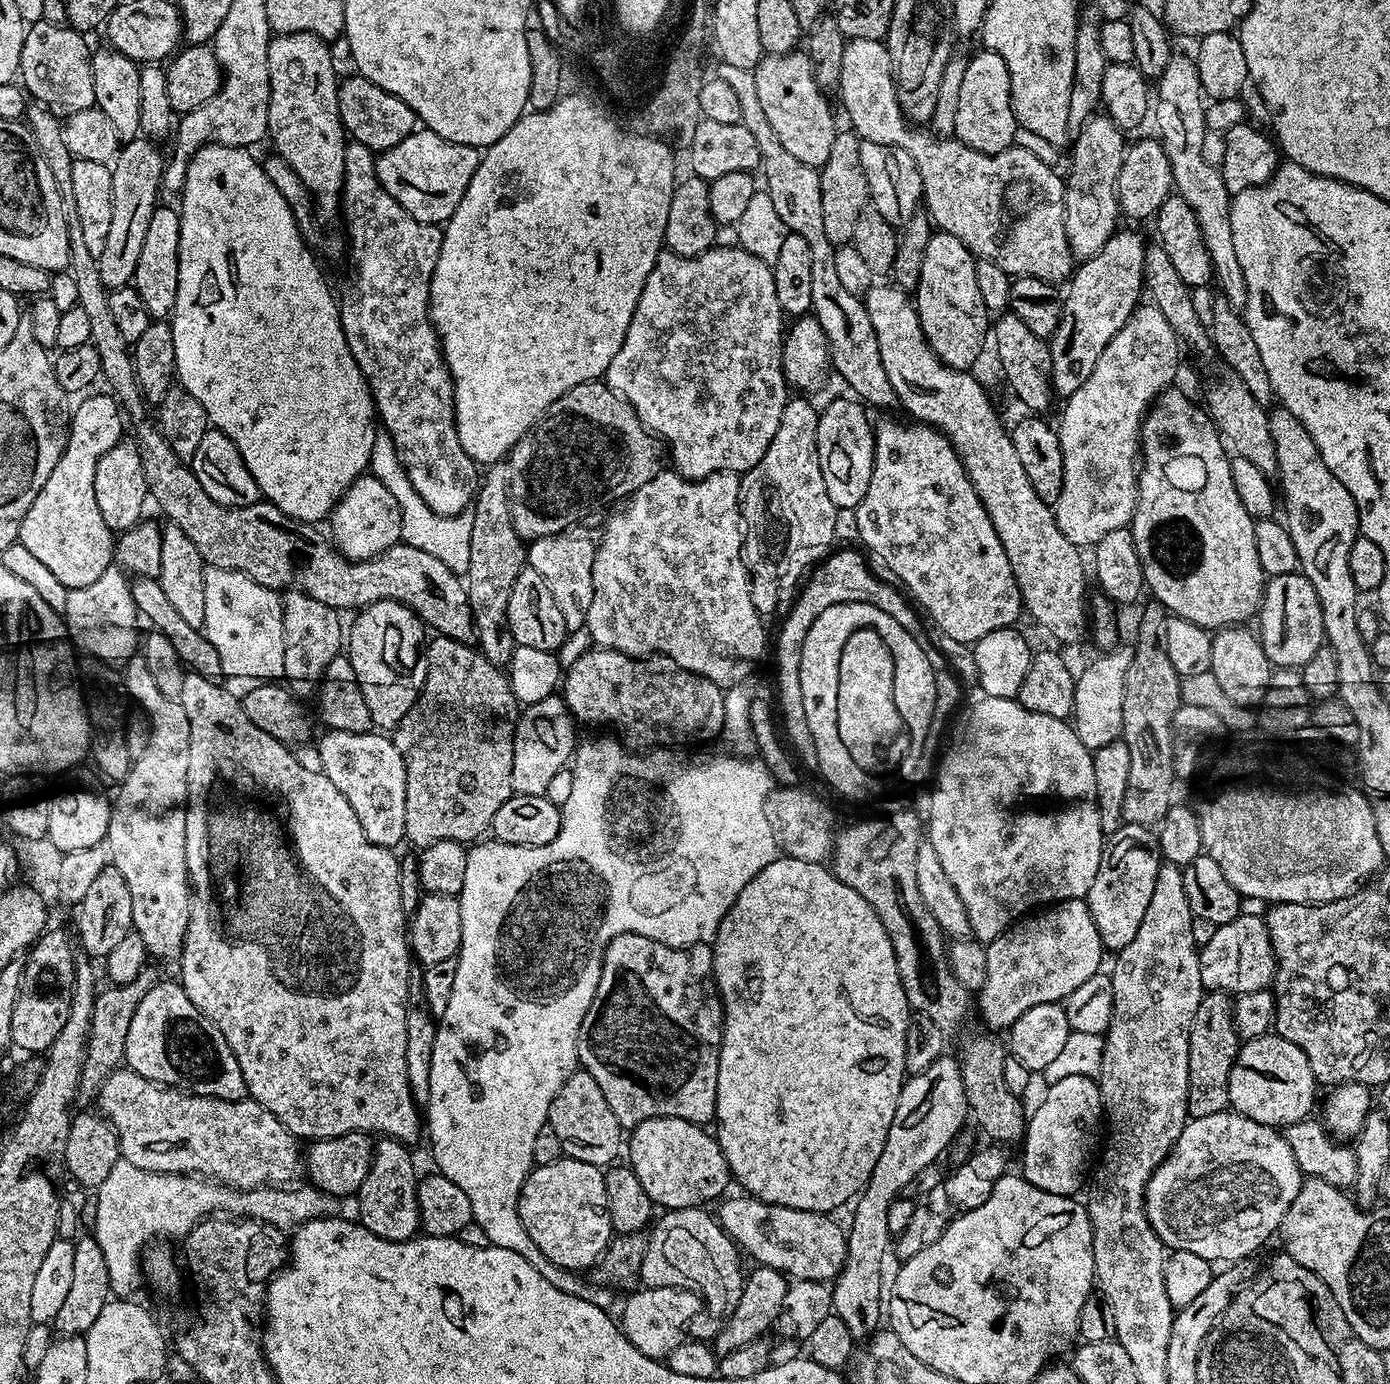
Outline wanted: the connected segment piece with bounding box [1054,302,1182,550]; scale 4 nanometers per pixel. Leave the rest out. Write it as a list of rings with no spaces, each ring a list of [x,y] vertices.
[[[1151,302],[1141,303],[1130,314],[1130,318],[1124,323],[1122,330],[1118,330],[1118,334],[1114,334],[1114,338],[1110,338],[1106,350],[1102,350],[1102,358],[1098,358],[1098,362],[1094,362],[1094,371],[1091,372],[1090,378],[1086,378],[1086,382],[1082,382],[1082,386],[1078,386],[1078,390],[1074,390],[1074,394],[1067,397],[1065,404],[1068,405],[1065,406],[1064,413],[1060,416],[1060,424],[1058,423],[1060,445],[1062,446],[1062,466],[1064,467],[1064,473],[1062,474],[1062,494],[1058,494],[1054,511],[1058,530],[1062,530],[1062,534],[1066,534],[1066,538],[1070,538],[1070,542],[1074,542],[1077,548],[1081,550],[1091,549],[1102,538],[1106,538],[1106,534],[1110,534],[1110,530],[1127,528],[1131,525],[1132,515],[1136,509],[1136,481],[1138,479],[1138,457],[1140,454],[1140,423],[1144,421],[1144,413],[1148,411],[1152,401],[1173,383],[1175,370],[1182,363],[1180,349],[1182,349],[1182,344],[1177,339],[1174,330],[1166,320],[1165,315],[1162,314],[1162,311],[1156,308]]]

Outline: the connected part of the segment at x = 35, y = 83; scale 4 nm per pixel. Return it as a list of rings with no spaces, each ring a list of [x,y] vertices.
[[[41,19],[31,23],[26,30],[17,53],[18,74],[24,90],[61,120],[95,107],[92,52],[85,42],[85,35],[67,25]]]

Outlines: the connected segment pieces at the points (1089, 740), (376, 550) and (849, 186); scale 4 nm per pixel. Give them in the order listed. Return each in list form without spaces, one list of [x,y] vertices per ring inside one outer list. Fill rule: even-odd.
[[[1108,650],[1084,669],[1079,669],[1074,690],[1074,706],[1070,723],[1078,738],[1089,750],[1106,746],[1122,736],[1122,698],[1124,697],[1124,670],[1126,656],[1120,650]]]
[[[371,474],[358,477],[340,497],[330,517],[330,539],[337,552],[347,560],[370,560],[400,540],[402,510],[394,502],[394,494]]]
[[[851,130],[837,131],[834,142],[830,146],[830,156],[818,169],[823,225],[829,242],[835,246],[851,241],[854,225],[858,222],[858,214],[862,214],[862,210],[870,204],[866,174],[862,170],[862,158],[858,155],[860,141],[860,137]]]

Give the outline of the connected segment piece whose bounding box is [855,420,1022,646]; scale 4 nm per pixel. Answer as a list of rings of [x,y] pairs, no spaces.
[[[884,420],[880,425],[878,423],[875,425],[876,449],[874,450],[874,466],[870,474],[870,486],[866,490],[862,502],[855,508],[858,534],[860,536],[858,540],[860,544],[864,543],[897,576],[895,579],[907,589],[910,596],[910,591],[912,591],[913,597],[911,596],[911,599],[921,609],[924,607],[932,615],[933,622],[950,639],[957,640],[958,643],[965,644],[965,646],[971,646],[977,640],[986,638],[986,634],[990,634],[994,630],[1011,628],[1017,623],[1015,620],[1022,616],[1022,601],[1018,590],[1018,582],[1014,578],[1014,570],[1010,570],[1010,558],[1006,558],[1006,550],[1002,550],[1002,542],[998,542],[994,522],[990,522],[990,514],[986,514],[986,506],[982,506],[982,502],[978,498],[978,494],[974,490],[974,486],[970,482],[970,478],[966,474],[966,470],[962,466],[952,443],[938,429],[931,428],[929,424],[907,423],[903,424],[900,420]]]

